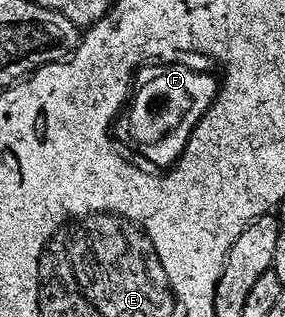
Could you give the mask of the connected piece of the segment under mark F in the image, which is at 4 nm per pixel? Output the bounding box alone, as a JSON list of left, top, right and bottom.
[106,52,226,176]

